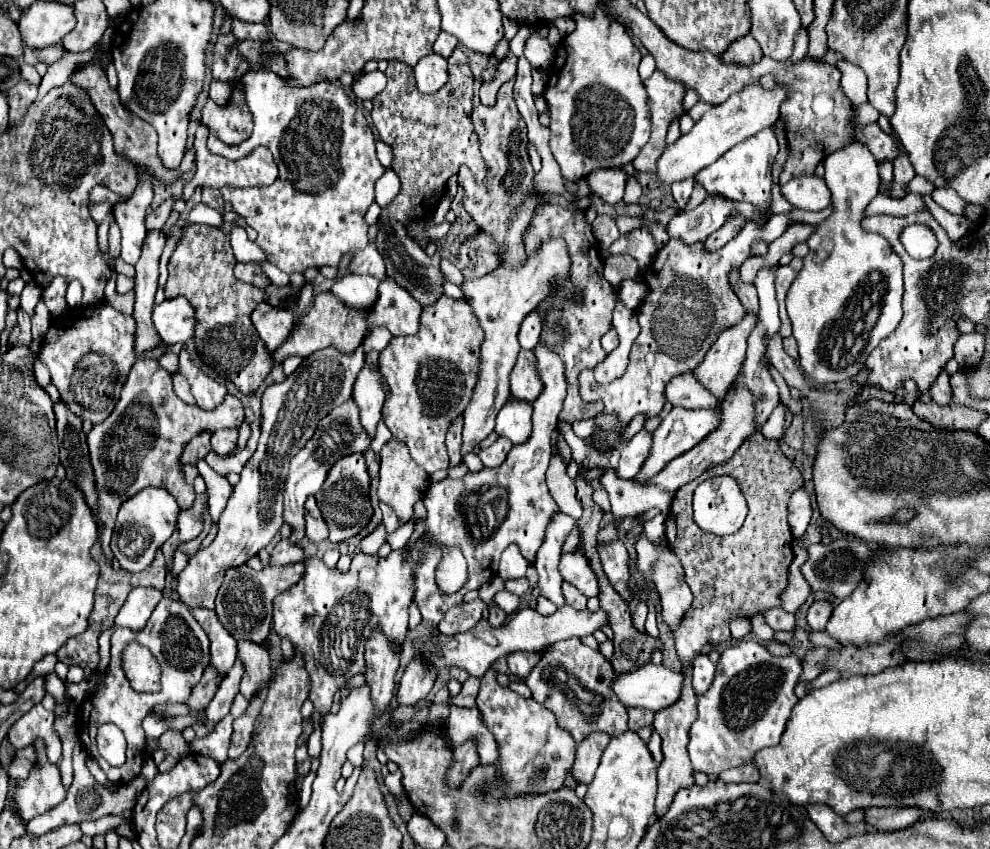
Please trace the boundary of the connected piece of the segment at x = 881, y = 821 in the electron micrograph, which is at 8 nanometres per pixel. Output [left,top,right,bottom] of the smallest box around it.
[866,808,922,832]

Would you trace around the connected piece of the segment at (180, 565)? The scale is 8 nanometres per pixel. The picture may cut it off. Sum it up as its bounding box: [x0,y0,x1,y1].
[171,551,190,590]

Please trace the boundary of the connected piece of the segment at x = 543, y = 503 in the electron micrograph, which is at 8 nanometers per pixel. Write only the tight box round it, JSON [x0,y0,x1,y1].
[414,344,566,624]

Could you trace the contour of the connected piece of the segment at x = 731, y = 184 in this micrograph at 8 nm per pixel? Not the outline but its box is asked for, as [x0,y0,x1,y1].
[696,126,778,210]

